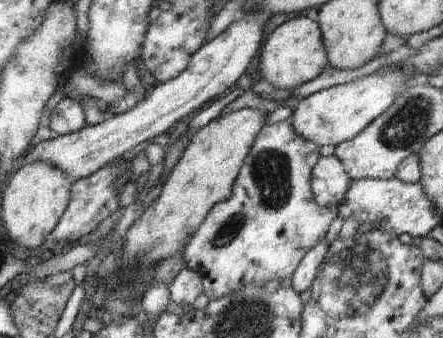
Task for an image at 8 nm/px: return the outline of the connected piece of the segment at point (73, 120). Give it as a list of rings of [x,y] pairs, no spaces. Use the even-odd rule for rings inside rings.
[[[64,96],[51,113],[50,128],[55,136],[78,132],[86,125],[83,106],[68,96]]]

